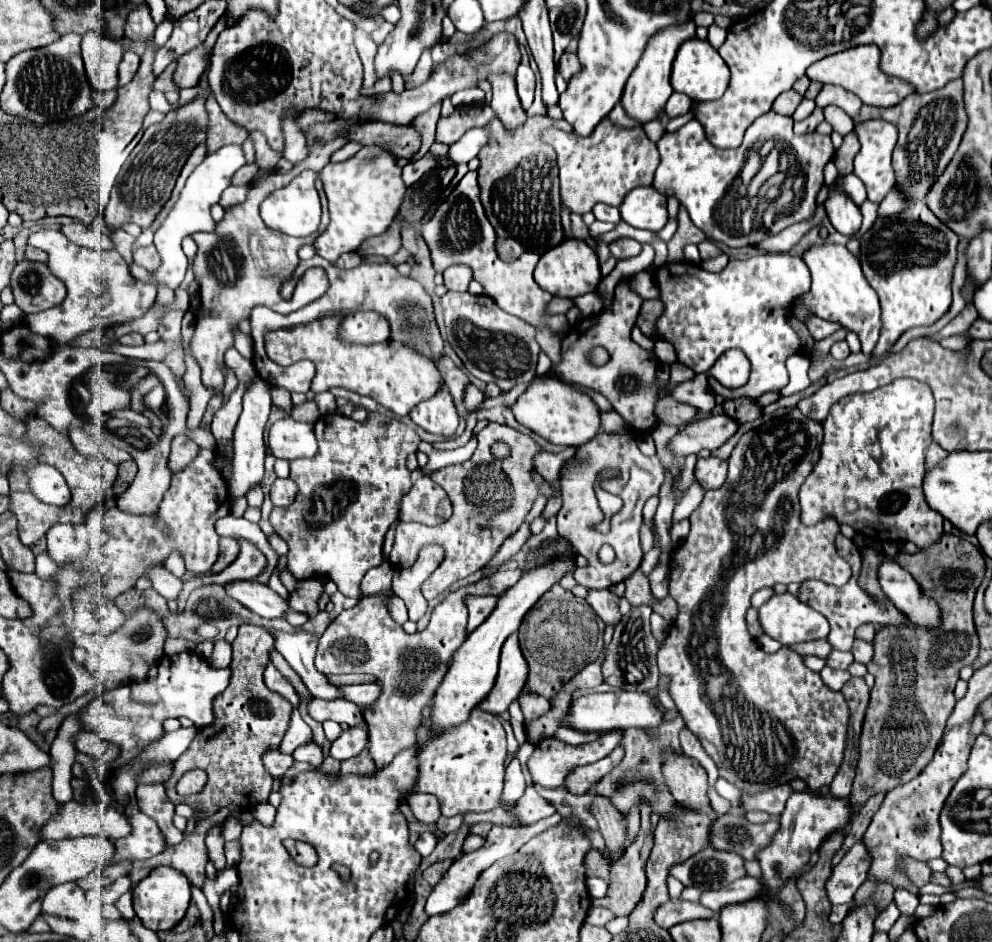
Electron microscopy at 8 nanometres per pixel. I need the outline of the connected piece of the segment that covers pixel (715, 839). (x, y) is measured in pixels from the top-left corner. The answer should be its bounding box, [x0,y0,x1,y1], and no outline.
[710,814,778,860]

